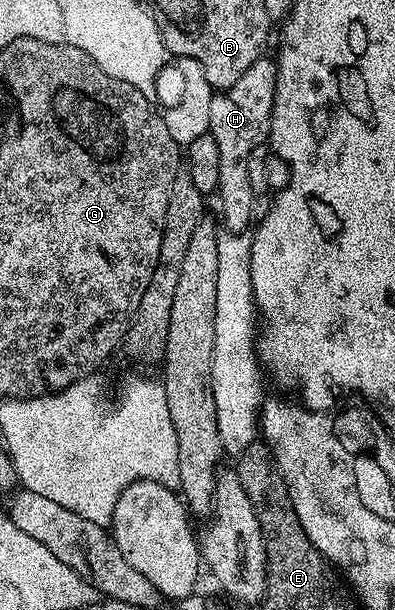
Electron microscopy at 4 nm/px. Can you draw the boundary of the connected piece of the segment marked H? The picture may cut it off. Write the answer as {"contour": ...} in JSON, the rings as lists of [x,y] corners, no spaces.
{"contour":[[[263,55],[236,79],[228,88],[215,92],[212,107],[208,110],[209,133],[216,139],[220,151],[220,183],[216,198],[222,204],[222,221],[227,230],[243,234],[254,217],[256,194],[252,182],[248,180],[248,159],[258,145],[270,136],[270,116],[274,106],[274,84],[278,74],[277,64]]]}

